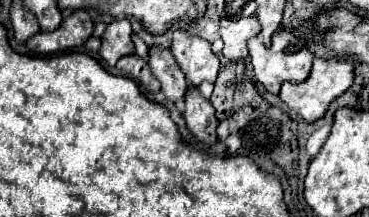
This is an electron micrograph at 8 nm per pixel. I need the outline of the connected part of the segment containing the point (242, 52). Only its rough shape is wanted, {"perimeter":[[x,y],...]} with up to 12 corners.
{"perimeter":[[255,17],[221,19],[223,55],[247,57],[247,41],[259,33]]}

